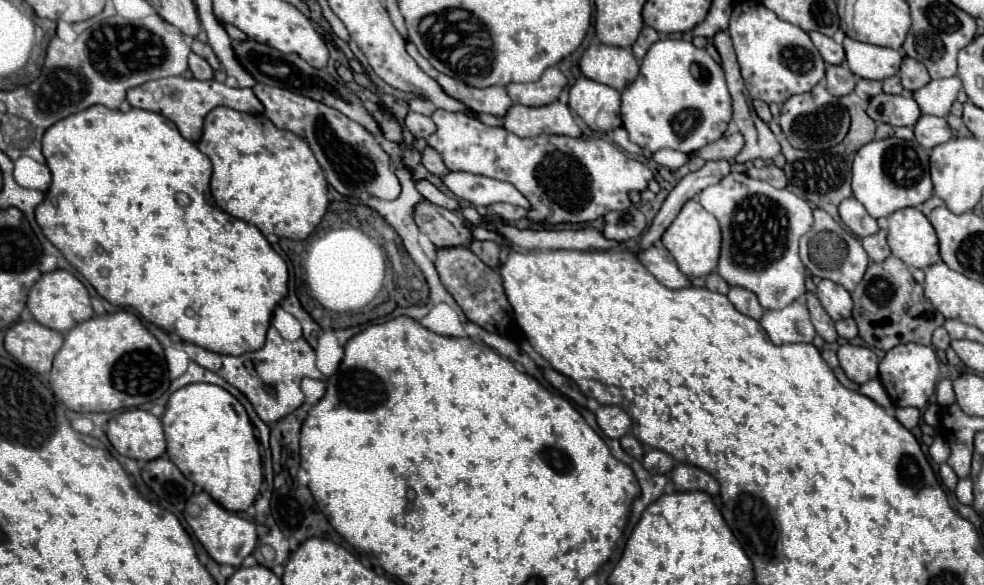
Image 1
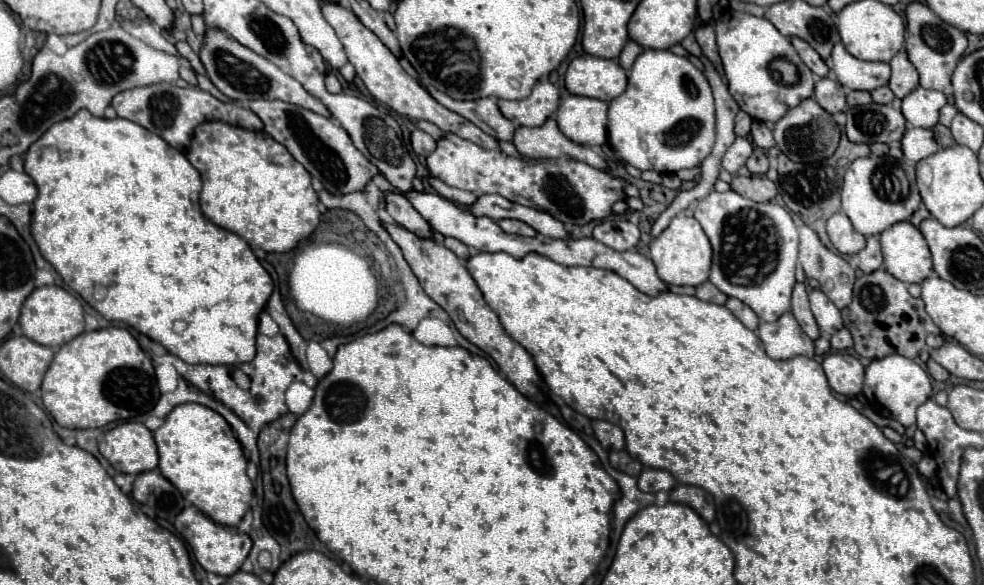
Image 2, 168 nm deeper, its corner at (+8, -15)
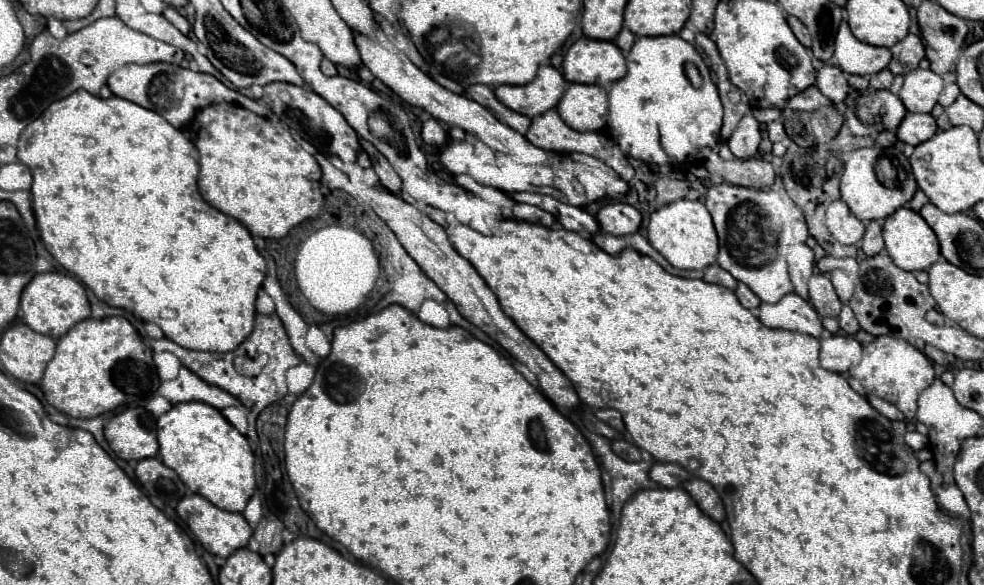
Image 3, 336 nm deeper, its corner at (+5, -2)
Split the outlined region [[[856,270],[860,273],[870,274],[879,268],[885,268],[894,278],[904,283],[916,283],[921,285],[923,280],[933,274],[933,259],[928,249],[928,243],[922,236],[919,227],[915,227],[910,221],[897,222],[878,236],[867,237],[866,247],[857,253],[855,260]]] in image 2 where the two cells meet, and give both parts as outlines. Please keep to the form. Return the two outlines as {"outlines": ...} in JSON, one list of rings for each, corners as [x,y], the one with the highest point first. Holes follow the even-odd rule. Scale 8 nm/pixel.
{"outlines":[[[[910,221],[897,222],[878,235],[883,254],[883,268],[894,278],[904,283],[916,283],[921,285],[923,280],[933,274],[933,259],[928,249],[928,243],[922,236],[919,227],[915,227]]],[[[878,236],[867,237],[866,247],[857,253],[855,260],[856,270],[860,273],[870,274],[883,267],[883,254]]]]}

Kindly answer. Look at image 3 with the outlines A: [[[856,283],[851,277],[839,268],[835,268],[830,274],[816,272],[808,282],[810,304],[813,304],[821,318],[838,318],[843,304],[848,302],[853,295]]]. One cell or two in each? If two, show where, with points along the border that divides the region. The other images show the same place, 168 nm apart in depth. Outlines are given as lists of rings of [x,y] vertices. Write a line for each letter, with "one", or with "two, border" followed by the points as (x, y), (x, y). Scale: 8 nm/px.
A: two, border (829, 274), (832, 287), (844, 302)

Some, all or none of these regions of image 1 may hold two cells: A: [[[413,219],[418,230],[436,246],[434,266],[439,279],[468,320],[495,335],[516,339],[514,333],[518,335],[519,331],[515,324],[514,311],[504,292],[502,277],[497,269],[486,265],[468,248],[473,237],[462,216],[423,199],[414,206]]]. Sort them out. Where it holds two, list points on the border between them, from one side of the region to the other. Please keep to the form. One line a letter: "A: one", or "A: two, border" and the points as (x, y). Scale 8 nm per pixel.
A: two, border (467, 246), (460, 244), (436, 247)

